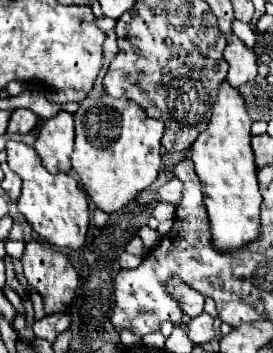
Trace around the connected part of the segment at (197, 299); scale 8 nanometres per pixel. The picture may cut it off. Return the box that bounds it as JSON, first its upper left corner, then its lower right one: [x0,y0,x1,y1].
[167,278,203,317]

